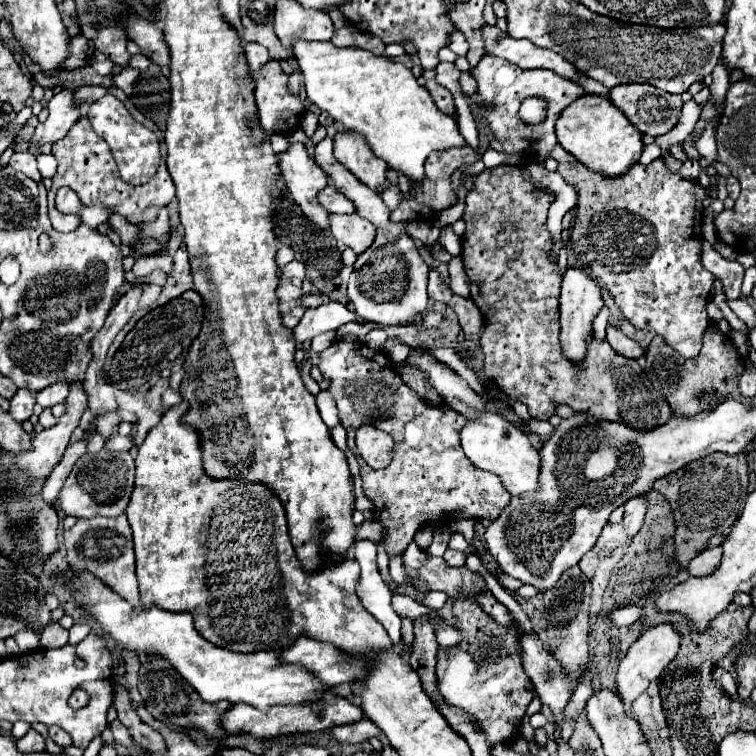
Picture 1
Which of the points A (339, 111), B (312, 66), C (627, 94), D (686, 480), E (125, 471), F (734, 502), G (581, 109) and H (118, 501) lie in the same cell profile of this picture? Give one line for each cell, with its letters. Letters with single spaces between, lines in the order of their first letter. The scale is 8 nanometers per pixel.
A B
C
D F
E H
G

